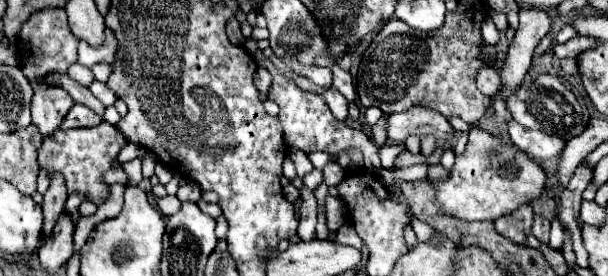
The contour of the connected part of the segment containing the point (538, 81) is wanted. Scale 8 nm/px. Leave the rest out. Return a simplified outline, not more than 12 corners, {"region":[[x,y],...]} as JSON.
{"region":[[538,76],[508,96],[524,128],[570,140],[590,120],[558,78]]}

